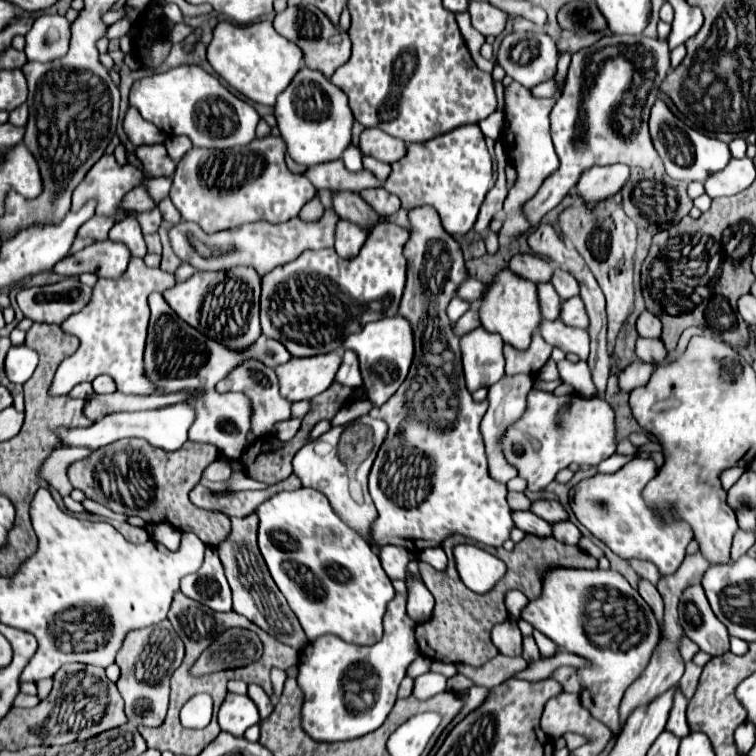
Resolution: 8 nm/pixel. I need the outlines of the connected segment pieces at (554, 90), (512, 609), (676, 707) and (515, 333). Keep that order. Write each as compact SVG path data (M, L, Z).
M551 79L547 83L541 83L535 89L531 89L531 93L535 97L555 97L555 95L559 95L559 91L561 91L561 87L559 87L559 83L555 79Z
M509 591L505 595L505 605L507 605L507 611L513 619L519 619L519 613L523 611L523 607L527 605L527 597L521 593L521 591Z
M677 687L677 697L673 697L673 709L669 711L669 721L667 721L667 731L675 733L677 737L685 737L689 735L689 725L685 719L685 709L687 709L687 699L681 693L681 689Z
M509 269L495 273L493 281L487 285L487 289L481 297L479 321L487 331L499 333L505 343L511 343L517 349L527 349L531 343L531 335L533 335L533 331L537 331L539 321L541 321L537 285L531 281L525 281L523 277L517 277Z

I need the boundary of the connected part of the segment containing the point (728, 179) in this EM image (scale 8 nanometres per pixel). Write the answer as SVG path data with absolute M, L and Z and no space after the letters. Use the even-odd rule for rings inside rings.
M731 157L729 165L721 173L713 173L705 179L705 193L709 197L735 195L747 189L755 179L755 167L749 157L735 159Z

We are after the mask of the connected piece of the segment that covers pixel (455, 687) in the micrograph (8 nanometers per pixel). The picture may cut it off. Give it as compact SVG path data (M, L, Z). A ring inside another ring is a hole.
M457 673L457 675L453 675L453 677L449 677L447 679L447 691L463 691L463 689L469 689L473 683L467 679L467 677L463 677L461 673Z

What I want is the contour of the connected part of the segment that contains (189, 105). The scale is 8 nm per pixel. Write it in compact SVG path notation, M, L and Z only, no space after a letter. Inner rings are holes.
M181 65L161 75L141 77L133 83L129 103L137 107L141 117L153 123L165 135L187 135L195 147L235 147L255 139L259 121L257 111L243 99L225 89L217 77L199 65Z

